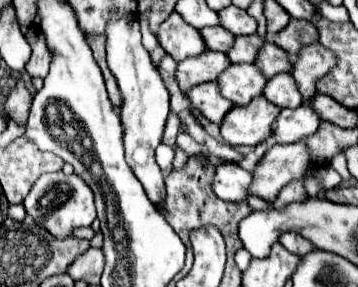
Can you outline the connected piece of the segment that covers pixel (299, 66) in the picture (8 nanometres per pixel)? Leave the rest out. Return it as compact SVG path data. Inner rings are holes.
M314 43L314 45L306 45L300 51L300 55L296 55L292 61L294 67L290 73L296 79L304 101L308 103L318 93L316 89L318 77L324 77L326 73L330 73L330 69L334 69L336 57L322 43Z

